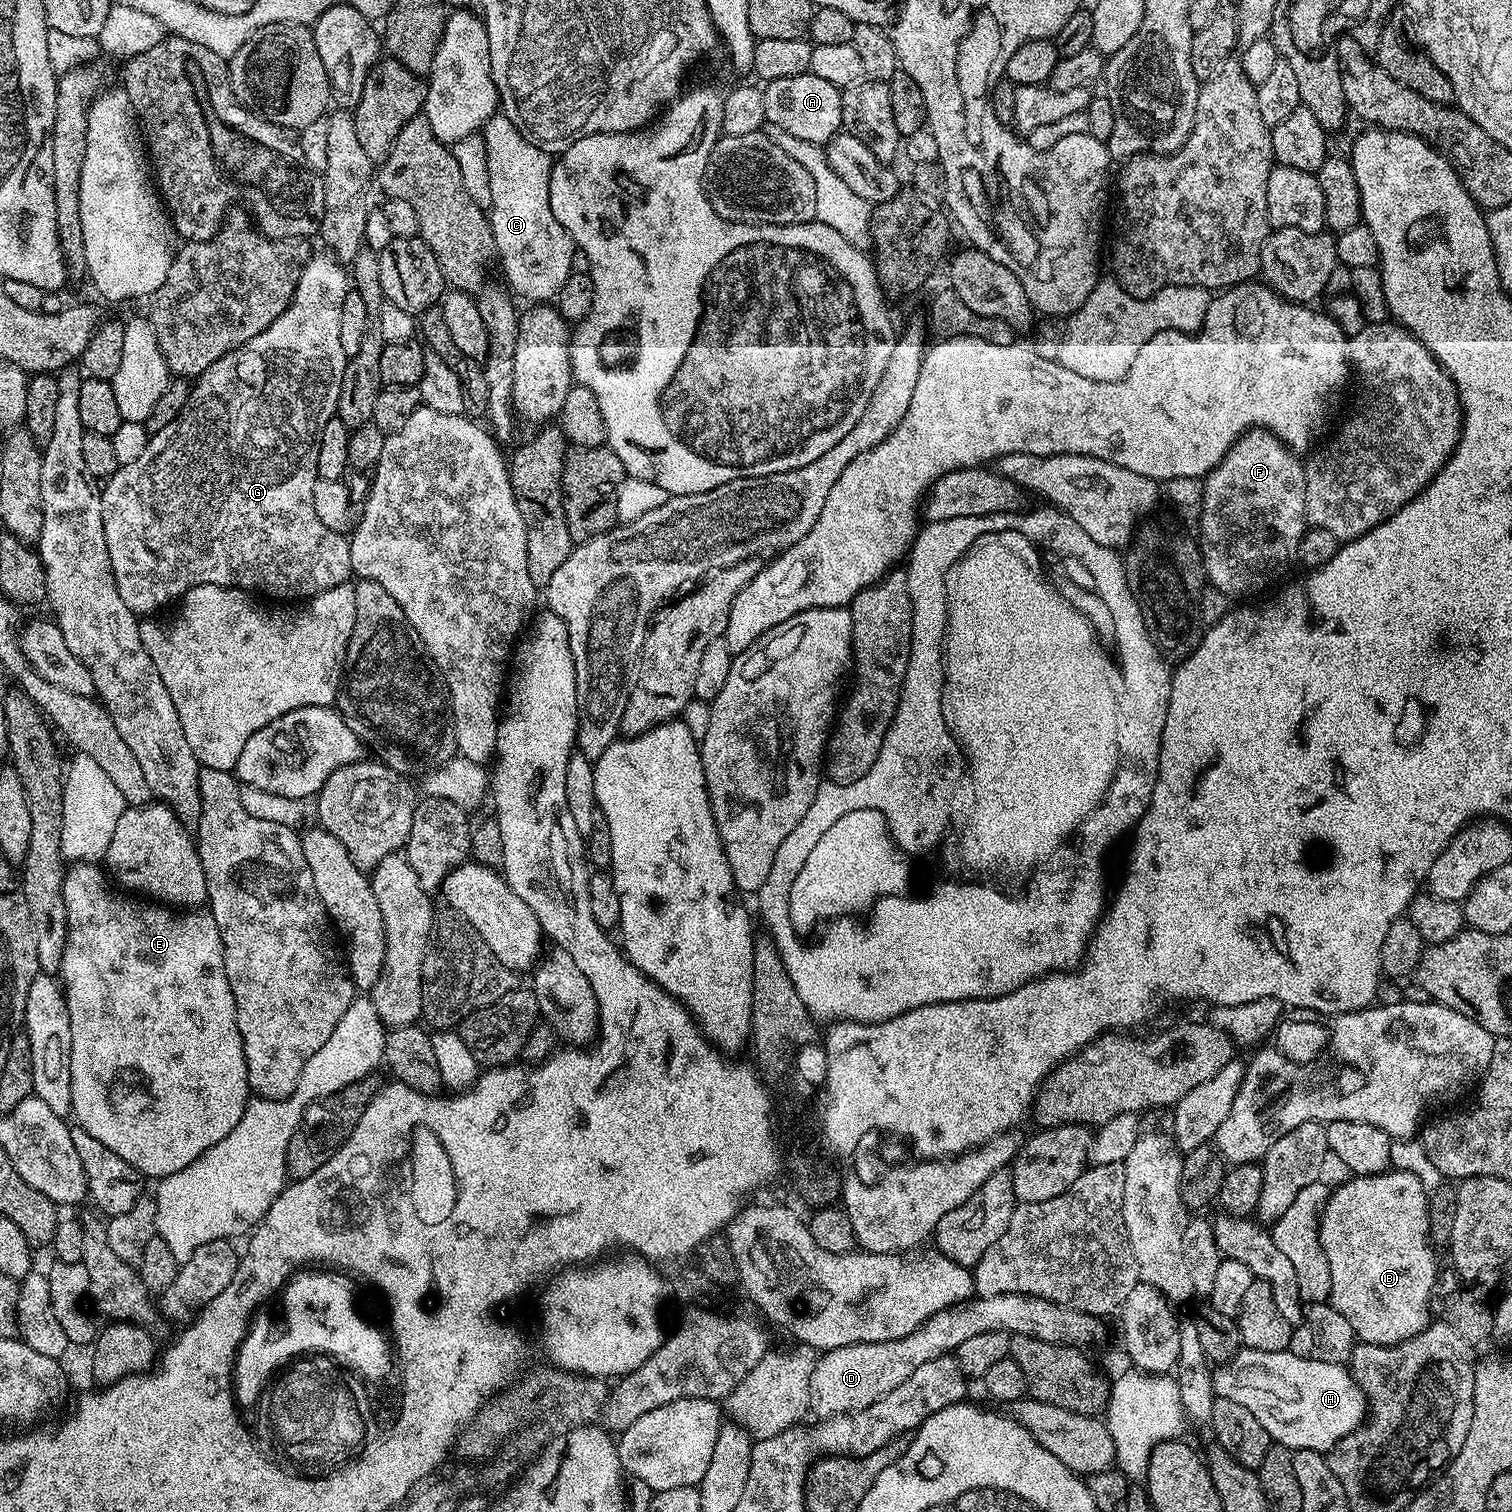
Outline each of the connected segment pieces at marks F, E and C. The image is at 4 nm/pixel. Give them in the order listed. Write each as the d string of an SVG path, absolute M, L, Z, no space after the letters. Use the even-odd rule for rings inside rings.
M1252 428L1249 432L1237 438L1234 446L1230 446L1230 450L1222 458L1222 462L1218 462L1218 466L1207 476L1203 477L1204 493L1201 496L1199 511L1204 511L1204 517L1200 520L1200 536L1198 535L1198 543L1200 545L1200 553L1204 559L1204 574L1207 583L1211 587L1222 590L1222 594L1226 594L1233 601L1244 602L1247 596L1256 596L1259 592L1264 592L1291 564L1297 563L1296 555L1298 554L1298 546L1302 542L1306 531L1306 478L1304 477L1304 464L1301 457L1292 449L1287 448L1284 443L1279 440L1272 432L1267 432L1265 428Z
M76 862L65 871L64 901L68 919L68 941L59 975L62 977L64 997L70 1010L71 1115L76 1116L75 1123L82 1130L86 1130L90 1138L98 1138L98 1142L102 1142L106 1150L114 1150L118 1158L126 1158L126 1162L130 1162L130 1166L134 1166L134 1170L138 1170L141 1176L163 1178L178 1174L178 1170L186 1170L190 1162L210 1150L210 1146L222 1142L222 1138L226 1138L226 1134L230 1134L230 1130L238 1126L250 1099L246 1054L242 1046L242 1034L238 1034L234 994L226 978L224 947L218 922L214 922L212 913L208 910L173 910L156 902L145 902L132 894L121 894L110 883L105 869L96 862Z
M502 114L492 116L484 124L482 135L484 137L484 145L486 146L486 168L490 170L490 202L492 203L490 219L492 221L492 233L496 243L498 262L504 266L504 276L508 279L509 285L507 284L507 287L517 297L520 295L522 299L528 300L527 302L555 301L556 295L560 293L562 286L566 282L566 278L572 275L570 258L573 257L577 247L572 242L572 235L562 227L558 222L558 218L554 218L554 210L550 210L550 174L552 173L552 165L554 163L553 157L549 153L542 151L538 146L531 144L526 138L522 138L522 134L516 129L514 122L510 122L510 118L506 118Z

